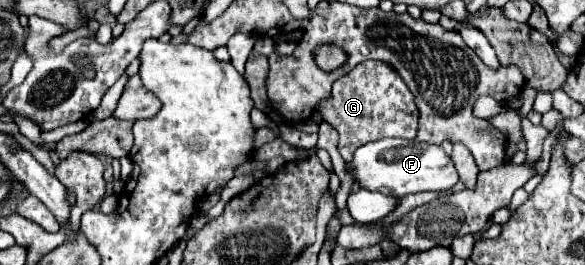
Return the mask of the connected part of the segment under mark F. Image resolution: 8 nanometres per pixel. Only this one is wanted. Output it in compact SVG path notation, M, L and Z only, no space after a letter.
M379 139L361 145L353 153L349 175L363 189L391 195L397 199L407 193L449 189L459 181L451 157L447 157L441 147L419 141L407 141L407 139Z

